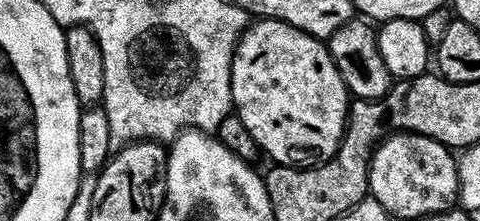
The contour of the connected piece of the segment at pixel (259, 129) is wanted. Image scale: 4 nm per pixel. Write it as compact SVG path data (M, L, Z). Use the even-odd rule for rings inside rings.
M256 19L239 37L239 45L235 47L233 62L231 63L231 103L237 116L239 112L239 120L243 123L244 130L259 143L260 150L271 159L271 162L285 168L313 168L317 164L324 164L339 148L339 144L343 140L343 131L347 129L349 93L337 66L334 64L334 58L331 57L328 45L315 36L310 36L293 26L289 26L283 20Z

